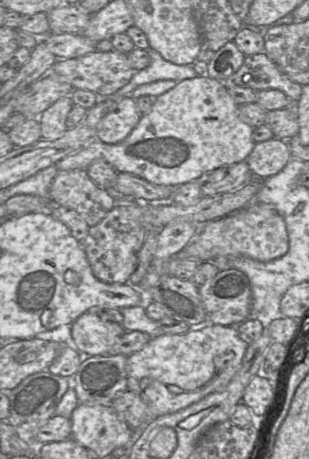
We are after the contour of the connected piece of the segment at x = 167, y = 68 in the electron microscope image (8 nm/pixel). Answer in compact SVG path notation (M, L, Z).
M148 48L147 51L150 55L150 64L145 69L135 72L128 84L119 89L114 95L99 100L118 101L124 96L130 96L137 87L158 80L175 80L179 82L198 76L193 64L177 65L165 60L152 48Z

